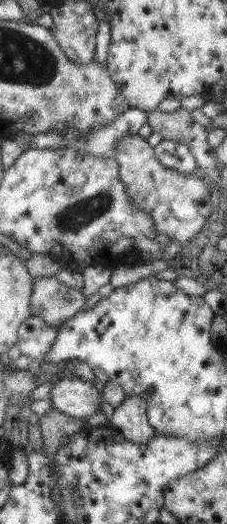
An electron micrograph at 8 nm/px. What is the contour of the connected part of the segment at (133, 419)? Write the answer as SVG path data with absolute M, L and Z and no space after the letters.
M136 393L127 395L122 403L113 408L110 425L117 429L128 441L145 444L156 434L147 418L147 405L144 396Z

